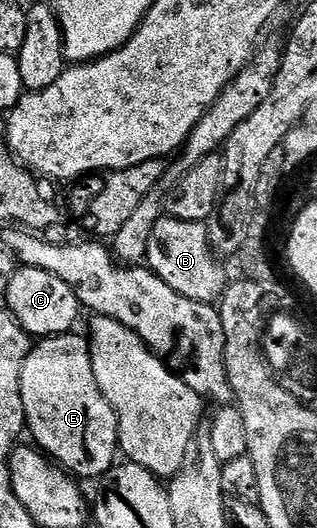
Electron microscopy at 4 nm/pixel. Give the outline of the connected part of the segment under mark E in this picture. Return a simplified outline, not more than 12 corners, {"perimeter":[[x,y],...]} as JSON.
{"perimeter":[[56,334],[22,364],[31,441],[77,479],[117,465],[114,408],[89,339]]}

